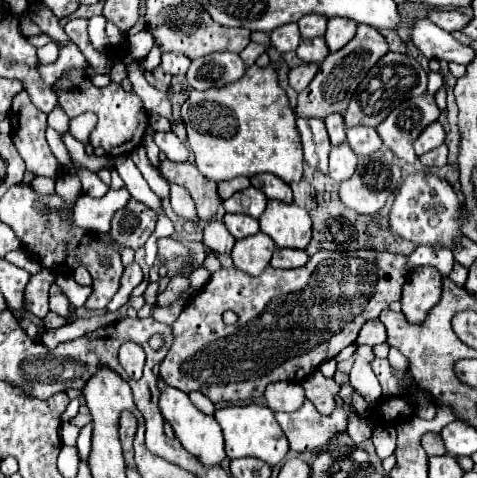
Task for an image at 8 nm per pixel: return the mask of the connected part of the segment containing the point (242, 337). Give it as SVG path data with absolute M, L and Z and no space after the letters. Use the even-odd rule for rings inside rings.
M320 250L302 268L276 270L268 266L260 276L248 276L236 268L220 268L174 322L174 344L160 362L160 378L182 392L198 390L214 404L260 398L272 382L302 382L322 362L332 360L342 348L354 344L364 322L378 318L384 308L400 300L408 274L410 268L404 254L378 250ZM226 310L238 314L236 324L222 322Z

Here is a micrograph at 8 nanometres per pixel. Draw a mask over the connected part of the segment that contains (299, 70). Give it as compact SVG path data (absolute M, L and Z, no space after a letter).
M300 64L296 68L292 68L288 72L288 80L290 80L290 86L296 90L296 92L302 92L310 82L312 78L316 76L318 72L318 64Z

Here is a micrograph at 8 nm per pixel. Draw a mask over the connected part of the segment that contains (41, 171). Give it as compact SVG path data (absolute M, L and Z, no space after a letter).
M20 92L12 104L12 140L20 150L26 170L38 176L60 178L60 164L56 162L44 132L46 132L46 114L42 114L30 102L26 92Z

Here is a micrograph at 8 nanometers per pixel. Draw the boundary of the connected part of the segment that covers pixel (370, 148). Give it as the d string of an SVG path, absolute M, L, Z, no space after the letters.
M366 126L348 128L348 144L354 150L354 154L360 158L370 156L382 148L382 140L380 140L376 128L366 128Z

